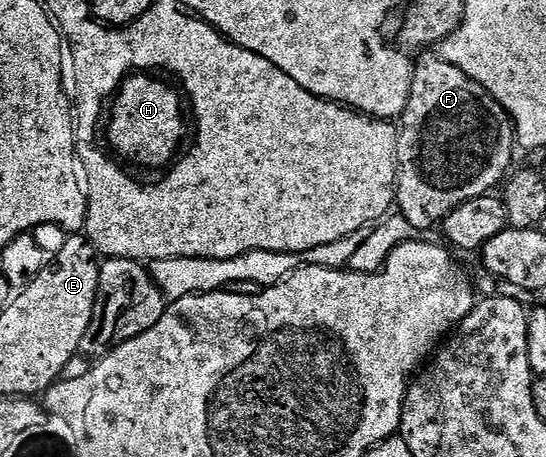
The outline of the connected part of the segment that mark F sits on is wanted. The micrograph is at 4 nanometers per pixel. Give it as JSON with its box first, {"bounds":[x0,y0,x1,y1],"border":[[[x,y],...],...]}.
{"bounds":[396,53,516,232],"border":[[[436,53],[419,54],[413,60],[413,65],[414,72],[412,73],[412,81],[410,82],[410,96],[408,97],[406,112],[402,114],[400,120],[400,130],[398,133],[396,207],[410,225],[414,225],[416,229],[425,232],[437,228],[441,224],[442,219],[448,217],[448,213],[452,213],[452,209],[456,209],[456,205],[464,205],[464,201],[472,201],[472,197],[491,194],[507,178],[508,172],[511,170],[510,162],[514,159],[514,151],[516,152],[516,140],[514,137],[514,123],[510,120],[509,113],[480,84],[472,81],[472,77],[468,77],[460,69],[456,69],[456,65],[444,61]]]}

